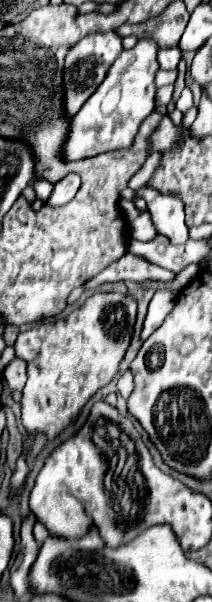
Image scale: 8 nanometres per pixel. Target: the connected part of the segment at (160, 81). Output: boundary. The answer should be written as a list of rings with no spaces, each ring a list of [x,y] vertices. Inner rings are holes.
[[[159,69],[155,76],[156,87],[162,87],[169,84],[174,84],[177,78],[177,69],[165,71]]]

